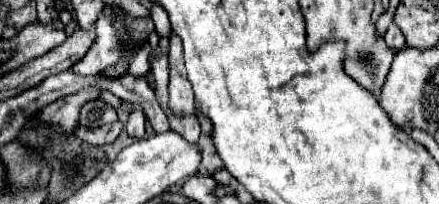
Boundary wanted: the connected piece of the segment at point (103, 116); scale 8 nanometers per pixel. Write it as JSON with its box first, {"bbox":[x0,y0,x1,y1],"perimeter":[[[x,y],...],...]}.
{"bbox":[80,100,118,128],"perimeter":[[[104,100],[88,102],[80,112],[80,126],[86,126],[86,128],[96,128],[96,126],[116,122],[116,120],[118,120],[116,110]]]}

